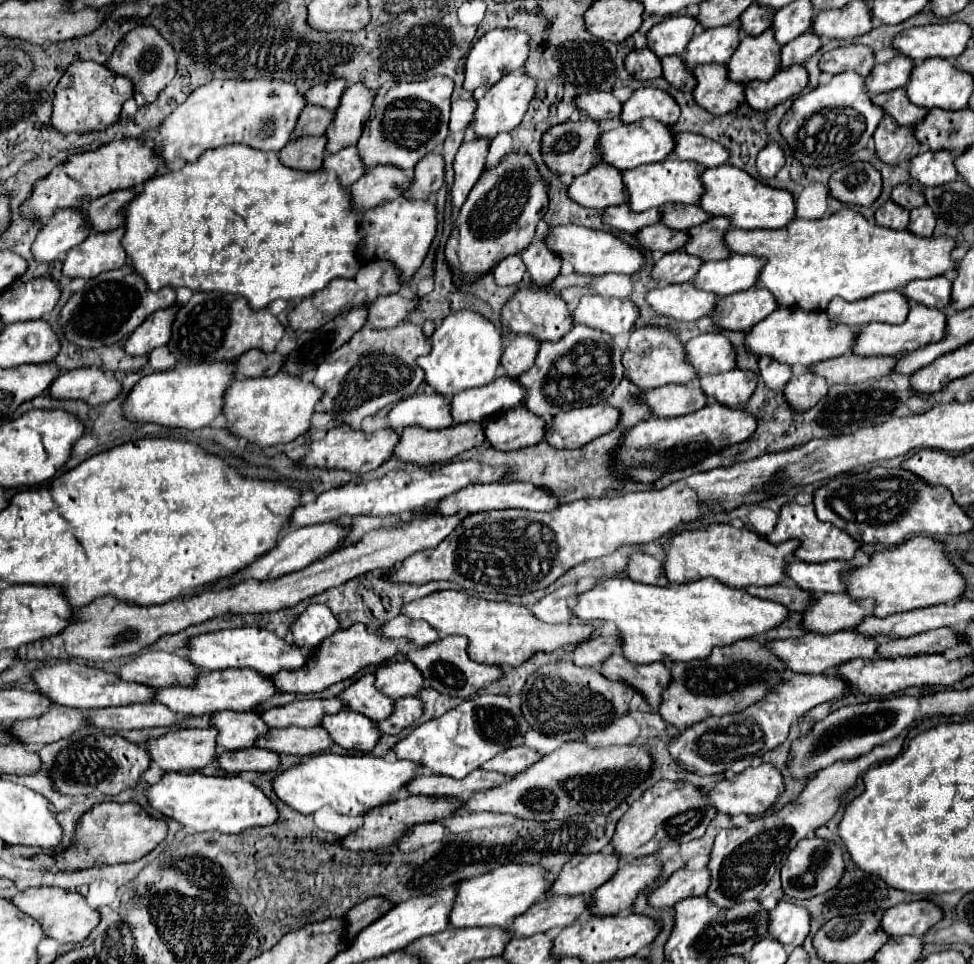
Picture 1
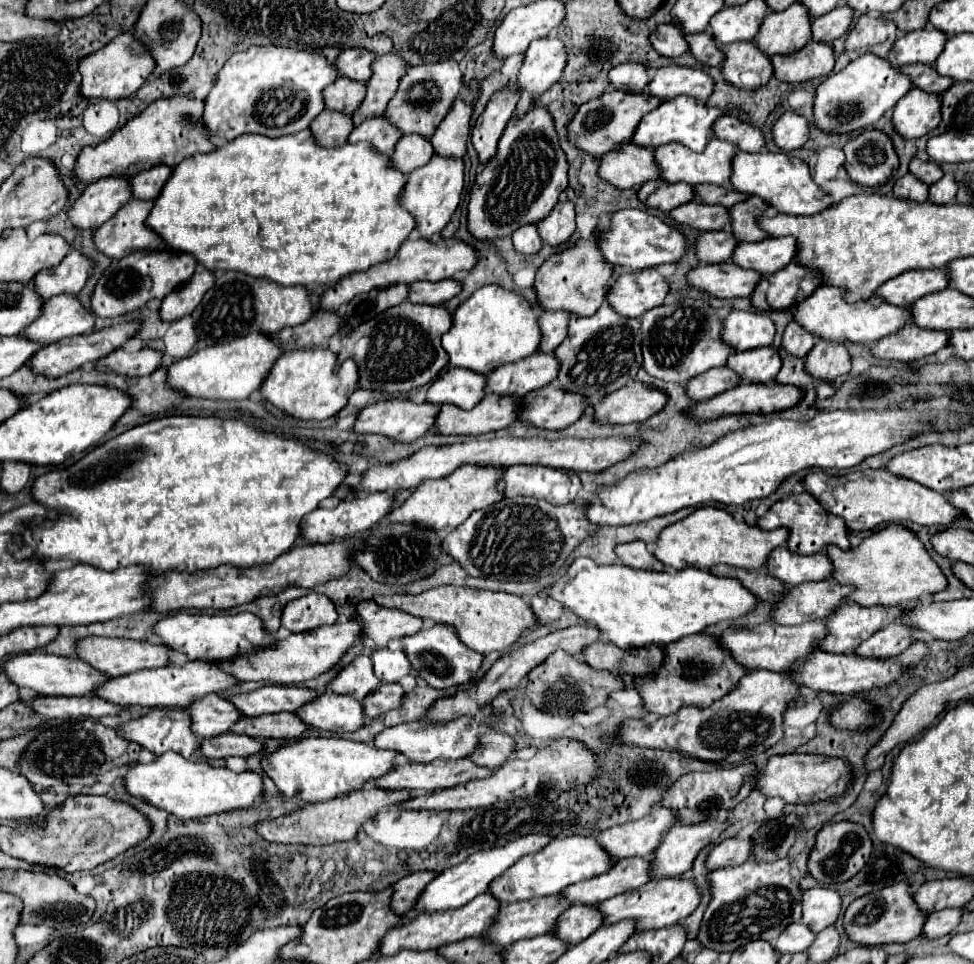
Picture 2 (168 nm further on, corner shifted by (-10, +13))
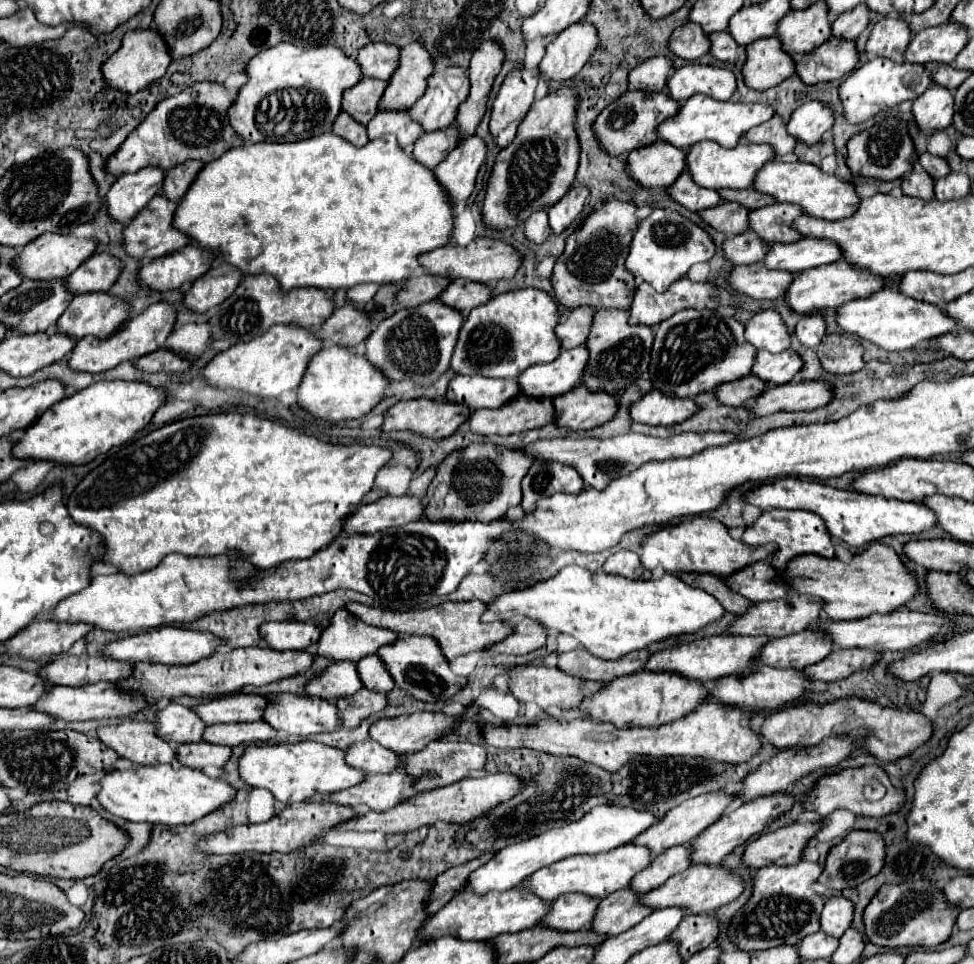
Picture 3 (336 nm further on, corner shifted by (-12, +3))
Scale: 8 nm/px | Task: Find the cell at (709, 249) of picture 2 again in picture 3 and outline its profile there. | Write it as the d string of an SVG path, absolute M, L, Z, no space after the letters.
M745 231L741 235L727 239L723 245L723 251L731 263L749 265L749 263L759 263L765 259L769 251L769 243L765 243L757 233Z

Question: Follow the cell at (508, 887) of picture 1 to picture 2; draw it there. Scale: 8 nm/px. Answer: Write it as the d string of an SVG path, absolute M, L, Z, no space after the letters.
M559 837L545 845L541 851L523 855L515 865L511 865L505 873L489 883L487 893L491 893L499 903L515 903L557 895L563 887L605 873L611 865L613 861L605 855L595 837Z

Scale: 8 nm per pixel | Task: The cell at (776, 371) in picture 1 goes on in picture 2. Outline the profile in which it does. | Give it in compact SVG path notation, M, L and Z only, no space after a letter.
M787 325L785 333L783 333L783 349L793 355L793 357L807 357L807 353L811 351L811 347L815 345L813 337L807 337L807 333L799 333L797 325Z

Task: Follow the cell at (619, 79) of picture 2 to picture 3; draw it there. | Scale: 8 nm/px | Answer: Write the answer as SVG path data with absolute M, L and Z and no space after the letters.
M665 55L649 57L629 73L629 89L663 91L667 85L667 75L671 69L673 69L671 57L665 57Z

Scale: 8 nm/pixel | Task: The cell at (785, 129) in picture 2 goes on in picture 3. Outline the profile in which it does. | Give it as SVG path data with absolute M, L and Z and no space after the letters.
M807 101L791 115L787 127L793 137L807 145L813 145L821 141L823 133L827 133L833 127L833 123L835 111L831 109L831 105L823 101Z

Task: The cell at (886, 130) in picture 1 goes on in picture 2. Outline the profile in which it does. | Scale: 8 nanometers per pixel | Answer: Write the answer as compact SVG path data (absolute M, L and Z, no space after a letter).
M911 89L893 109L893 129L903 139L919 139L929 135L941 121L939 117L939 95L919 93Z

